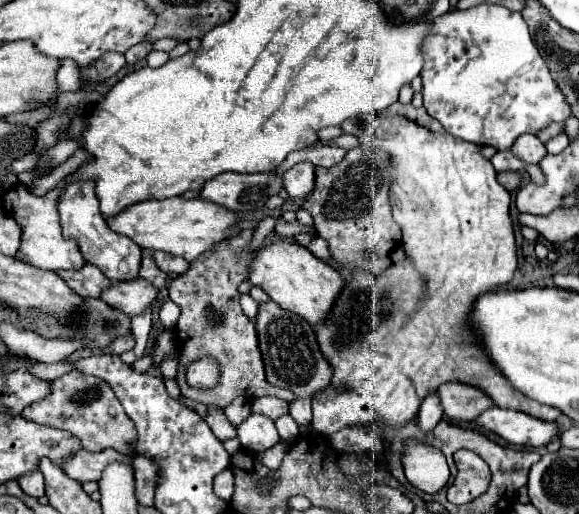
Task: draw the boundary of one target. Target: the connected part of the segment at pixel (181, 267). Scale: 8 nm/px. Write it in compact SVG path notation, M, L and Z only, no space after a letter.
M155 252L155 262L157 266L167 272L167 274L185 274L189 270L189 262L181 256L173 256L173 254L167 254L167 252Z

